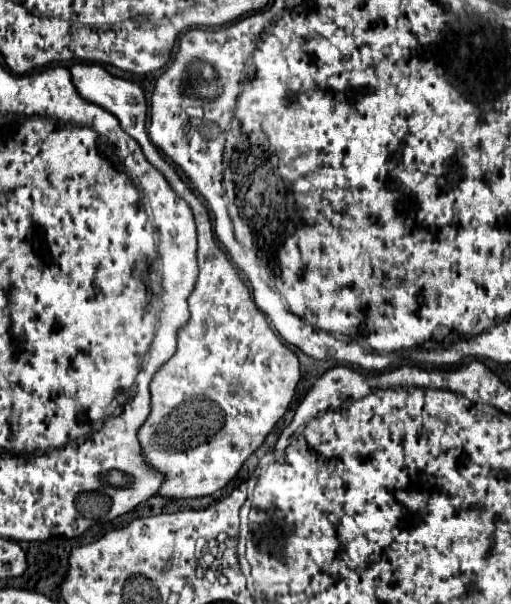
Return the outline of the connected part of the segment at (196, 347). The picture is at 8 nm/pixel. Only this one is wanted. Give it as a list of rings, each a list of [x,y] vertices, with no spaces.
[[[73,64],[71,76],[85,100],[119,118],[123,130],[143,148],[145,158],[167,178],[195,214],[199,280],[189,296],[191,320],[179,332],[175,356],[151,382],[151,414],[139,432],[139,442],[147,460],[165,474],[165,482],[159,490],[163,496],[207,496],[235,478],[243,462],[263,444],[265,436],[287,412],[301,376],[299,360],[275,336],[237,268],[217,246],[207,208],[149,140],[145,130],[147,100],[143,88],[136,82],[109,74],[101,64]]]

